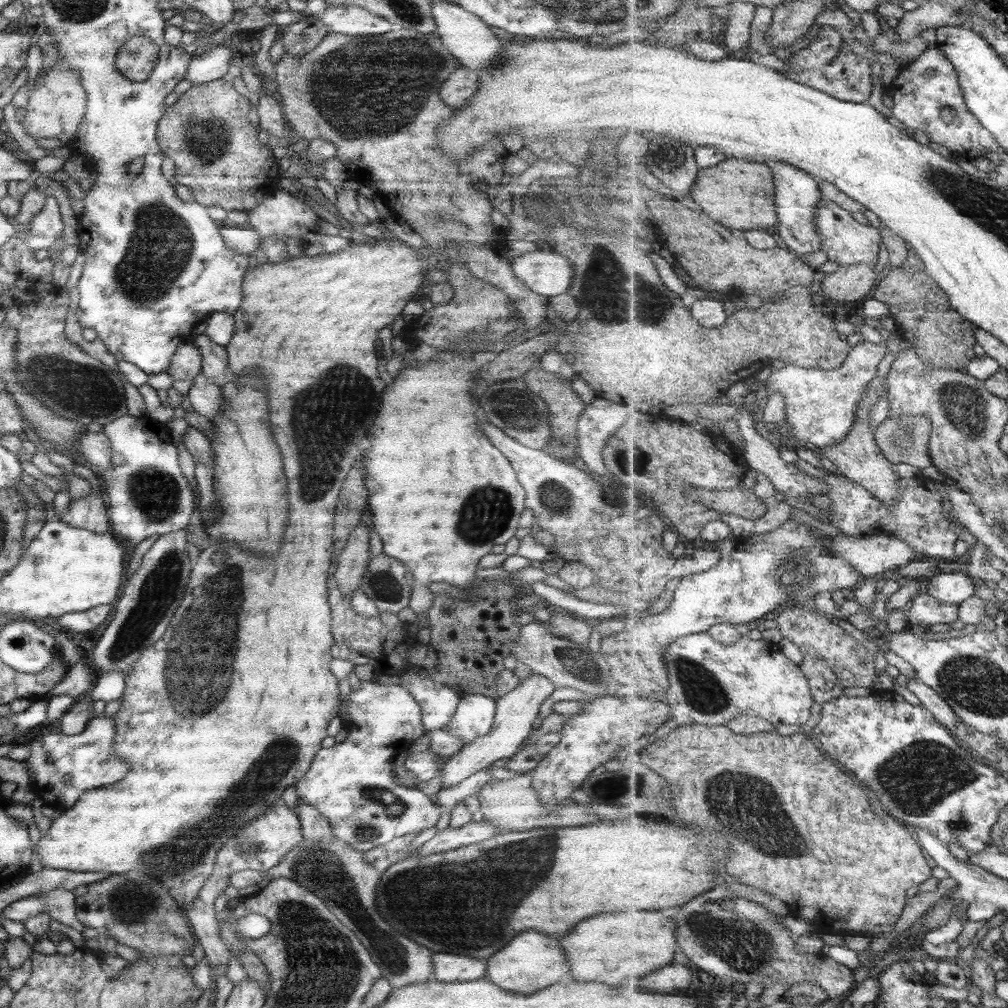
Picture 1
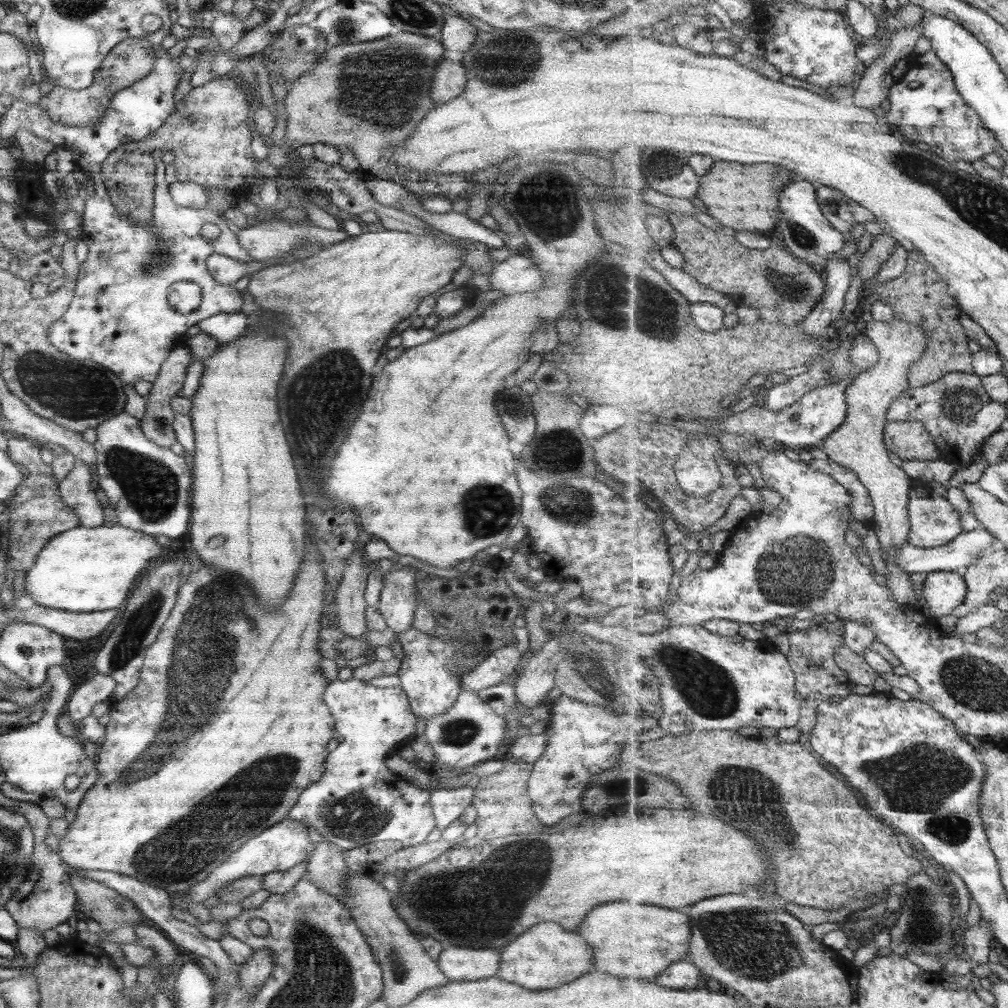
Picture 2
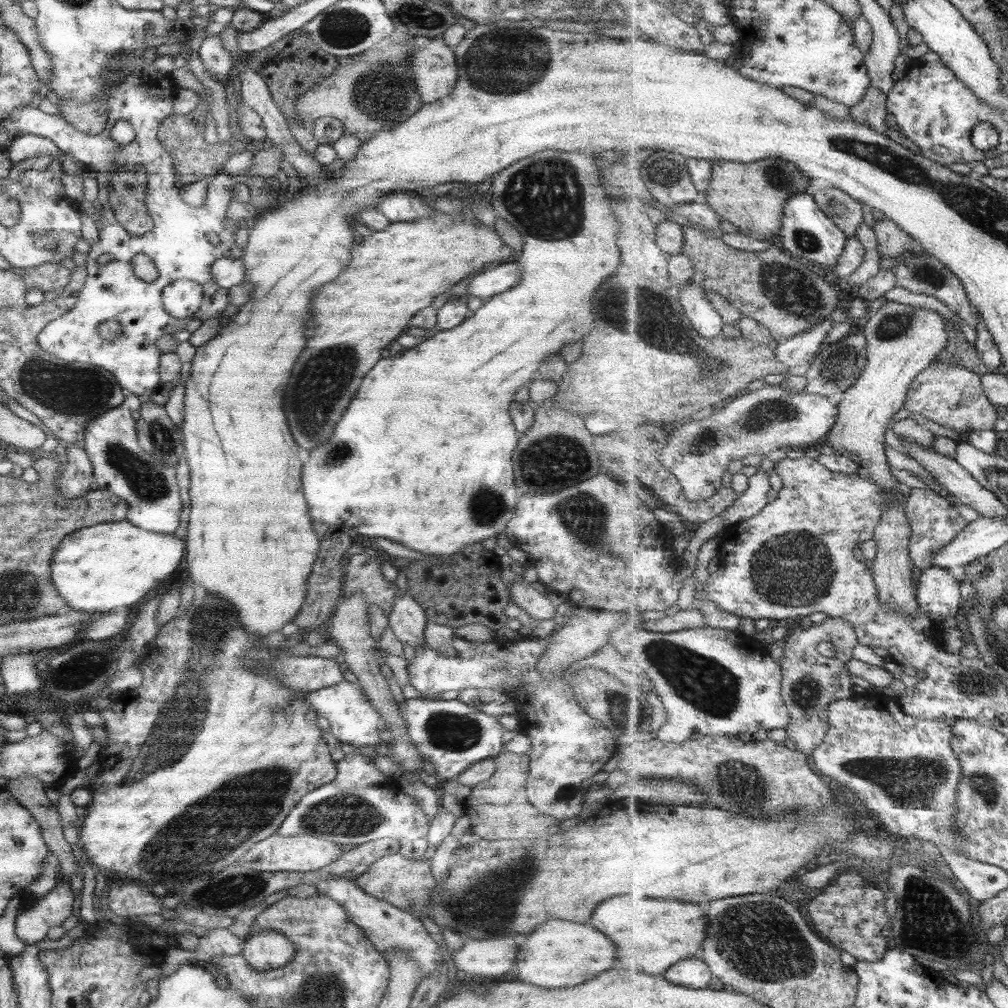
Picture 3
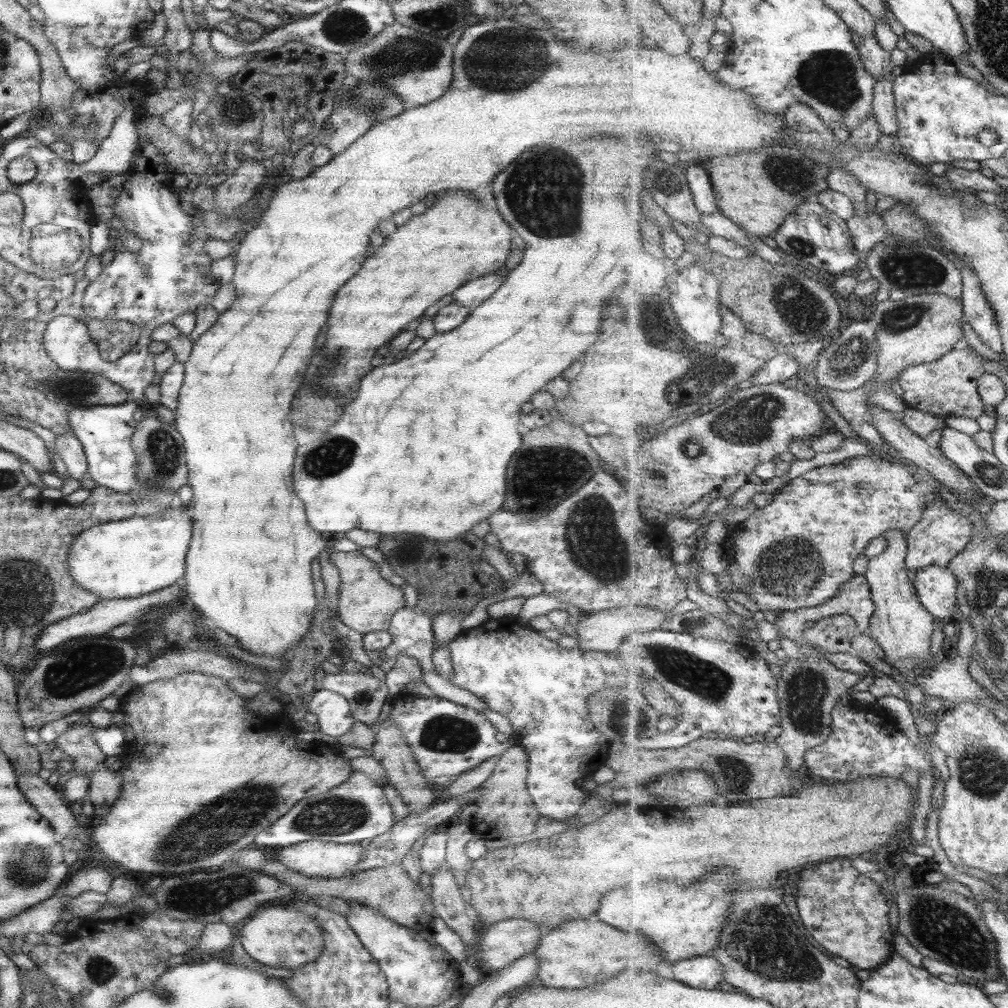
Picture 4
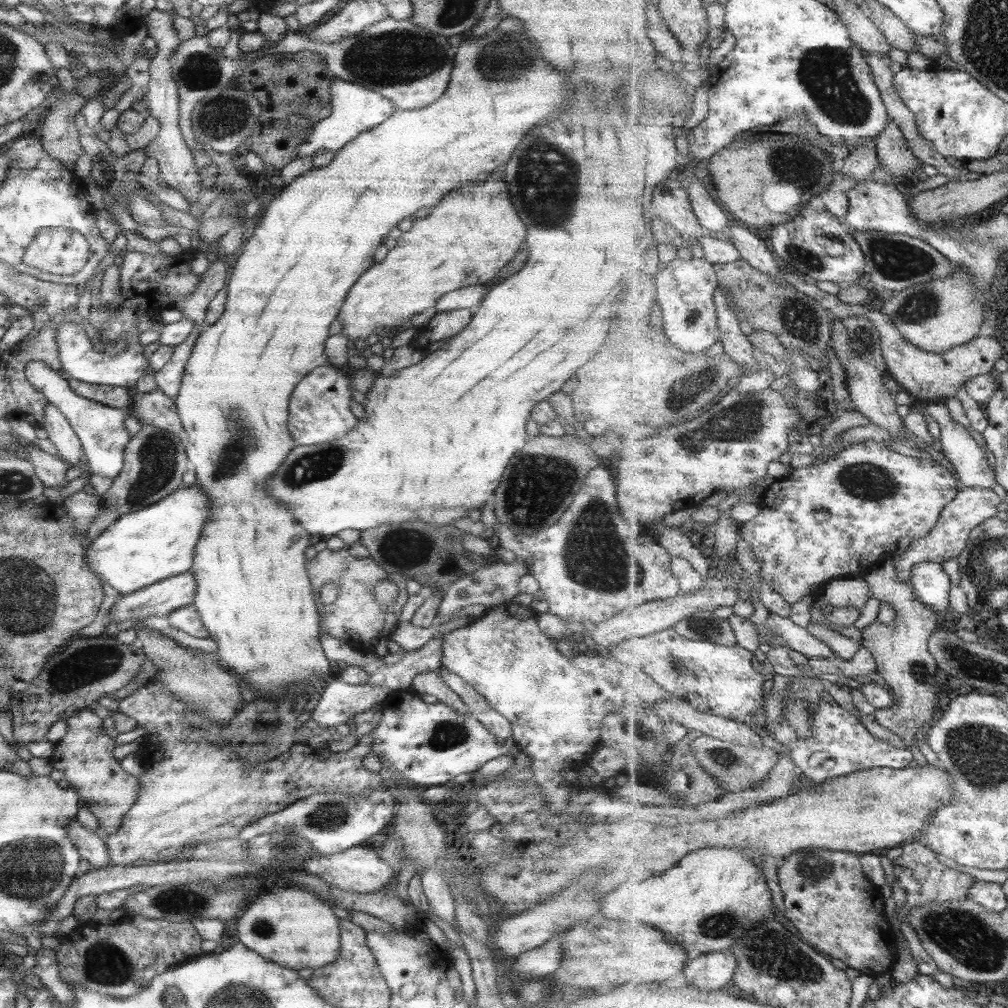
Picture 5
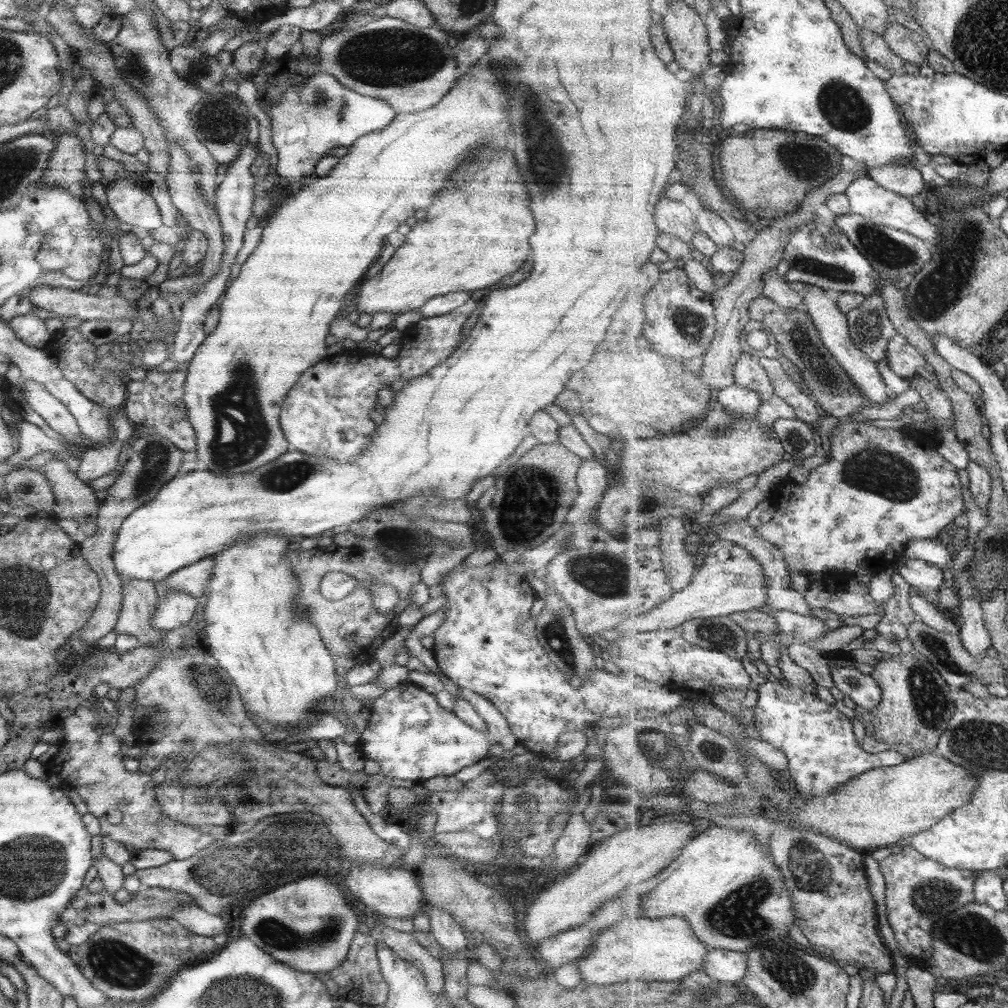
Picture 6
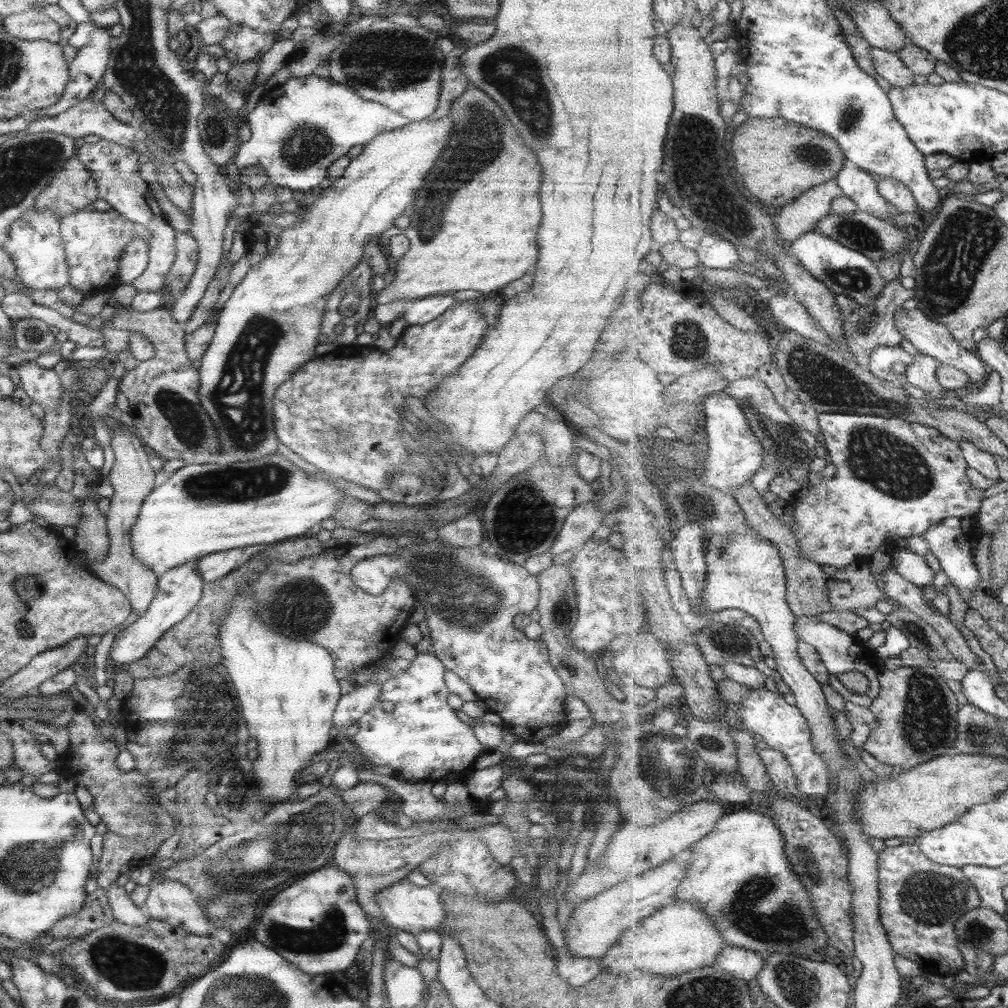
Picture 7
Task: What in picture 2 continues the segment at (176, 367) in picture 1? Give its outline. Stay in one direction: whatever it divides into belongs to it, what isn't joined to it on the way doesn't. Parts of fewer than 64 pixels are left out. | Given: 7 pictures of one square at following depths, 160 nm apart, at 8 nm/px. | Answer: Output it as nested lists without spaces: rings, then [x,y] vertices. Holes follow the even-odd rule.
[[[174,347],[160,364],[155,380],[150,383],[151,388],[144,399],[144,414],[138,421],[141,432],[148,438],[153,445],[169,449],[176,442],[176,438],[172,429],[172,420],[174,412],[170,407],[170,398],[178,395],[183,382],[187,365],[189,364],[189,351],[183,347]]]

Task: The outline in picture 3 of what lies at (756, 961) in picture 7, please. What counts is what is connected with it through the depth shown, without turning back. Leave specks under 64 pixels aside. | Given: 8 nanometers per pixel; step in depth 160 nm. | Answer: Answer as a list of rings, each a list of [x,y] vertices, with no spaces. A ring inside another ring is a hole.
[[[698,956],[677,962],[663,976],[679,986],[693,986],[694,990],[709,988],[715,978],[712,969]]]

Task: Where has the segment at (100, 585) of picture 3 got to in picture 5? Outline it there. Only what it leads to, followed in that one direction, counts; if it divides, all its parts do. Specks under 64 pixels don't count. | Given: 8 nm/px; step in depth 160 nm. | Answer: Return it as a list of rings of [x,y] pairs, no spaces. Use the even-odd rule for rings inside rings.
[[[191,484],[189,487],[180,486],[175,490],[175,492],[171,492],[169,496],[165,496],[165,498],[161,498],[161,500],[157,500],[157,502],[153,502],[149,506],[145,506],[142,510],[134,511],[133,513],[123,514],[119,516],[115,522],[113,522],[105,531],[101,532],[101,535],[95,537],[95,539],[91,540],[91,543],[87,547],[87,559],[84,559],[84,563],[89,568],[89,570],[93,574],[98,574],[105,583],[109,584],[111,588],[115,589],[119,596],[131,594],[131,592],[135,592],[135,590],[141,590],[141,588],[145,588],[145,586],[151,586],[151,584],[155,584],[155,582],[161,582],[161,580],[165,580],[165,578],[169,578],[170,576],[175,576],[176,574],[181,574],[185,572],[190,567],[190,564],[193,560],[193,547],[199,538],[199,533],[201,533],[201,527],[203,527],[203,522],[205,522],[205,517],[209,515],[209,508],[207,508],[210,502],[207,502],[207,498],[205,498],[205,494],[201,494],[199,492],[199,486],[197,484]]]

